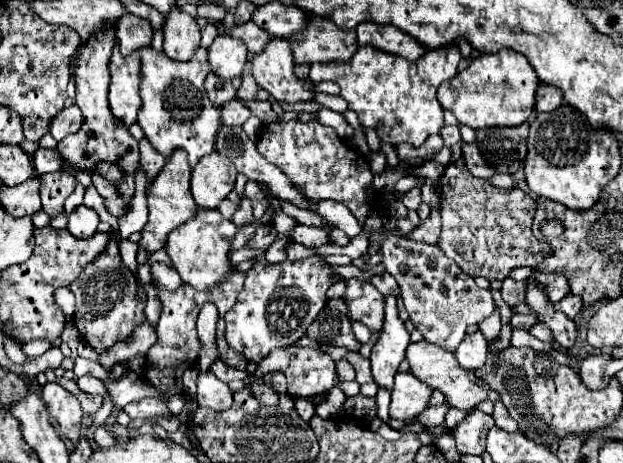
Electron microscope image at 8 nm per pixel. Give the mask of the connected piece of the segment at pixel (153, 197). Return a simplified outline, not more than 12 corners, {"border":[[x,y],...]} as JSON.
{"border":[[183,150],[147,190],[149,222],[137,262],[197,214]]}

